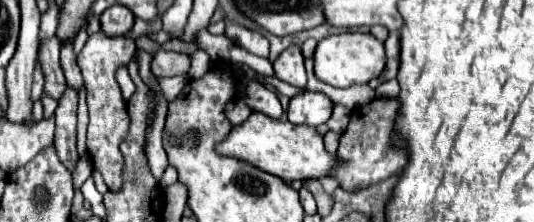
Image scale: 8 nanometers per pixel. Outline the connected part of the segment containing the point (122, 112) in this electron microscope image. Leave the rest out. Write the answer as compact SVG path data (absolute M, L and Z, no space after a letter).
M98 32L88 38L84 50L78 56L78 66L82 70L84 86L86 86L86 102L90 110L88 124L88 152L94 166L102 172L110 190L116 190L122 184L122 154L118 150L122 136L126 136L126 128L130 124L126 102L120 96L120 86L116 82L116 68L110 66L108 58L108 36Z

